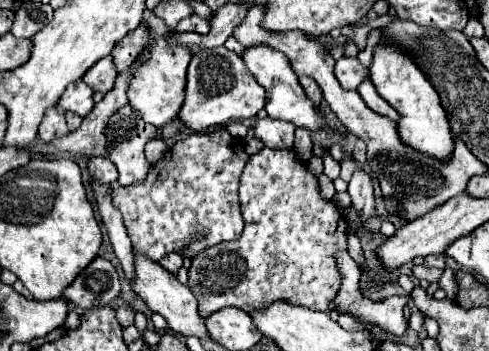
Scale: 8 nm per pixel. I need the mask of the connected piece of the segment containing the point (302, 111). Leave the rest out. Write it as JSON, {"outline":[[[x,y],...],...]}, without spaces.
{"outline":[[[252,46],[252,48],[244,50],[242,60],[246,62],[246,68],[256,78],[256,82],[266,88],[266,96],[268,96],[266,112],[270,118],[288,120],[288,122],[292,122],[296,126],[304,126],[308,130],[318,130],[322,126],[322,114],[306,98],[304,88],[298,82],[298,76],[294,74],[288,58],[282,52],[270,50],[270,46]]]}

